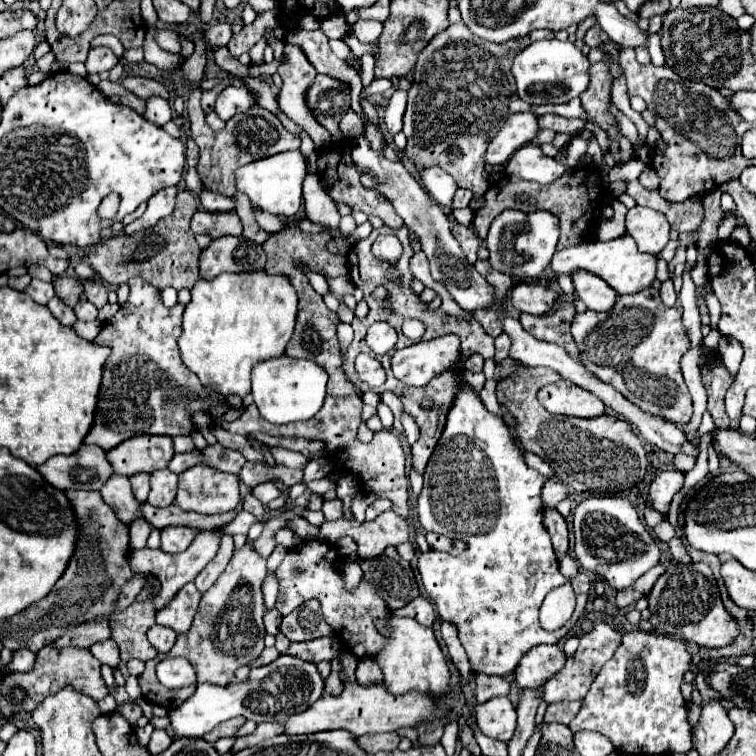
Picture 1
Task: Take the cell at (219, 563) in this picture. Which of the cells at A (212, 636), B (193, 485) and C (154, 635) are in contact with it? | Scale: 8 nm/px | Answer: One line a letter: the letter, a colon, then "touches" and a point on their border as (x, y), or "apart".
A: touches (222, 572)
B: apart
C: apart

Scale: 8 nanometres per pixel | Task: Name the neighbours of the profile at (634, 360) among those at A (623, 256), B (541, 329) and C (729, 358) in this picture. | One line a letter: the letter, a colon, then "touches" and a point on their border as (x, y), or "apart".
A: touches (634, 292)
B: touches (573, 338)
C: apart

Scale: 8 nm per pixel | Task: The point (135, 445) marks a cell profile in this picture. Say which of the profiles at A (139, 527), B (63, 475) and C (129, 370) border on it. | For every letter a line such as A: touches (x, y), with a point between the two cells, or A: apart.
A: apart
B: touches (109, 462)
C: touches (139, 434)

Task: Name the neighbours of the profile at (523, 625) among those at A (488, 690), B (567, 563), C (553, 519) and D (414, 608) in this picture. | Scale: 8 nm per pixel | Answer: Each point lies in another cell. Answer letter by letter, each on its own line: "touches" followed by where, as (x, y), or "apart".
A: touches (491, 674)
B: touches (564, 575)
C: touches (549, 535)
D: touches (433, 605)

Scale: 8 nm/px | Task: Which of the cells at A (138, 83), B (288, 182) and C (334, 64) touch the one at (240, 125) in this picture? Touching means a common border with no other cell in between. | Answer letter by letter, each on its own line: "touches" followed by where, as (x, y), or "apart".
A: apart
B: touches (257, 160)
C: apart

